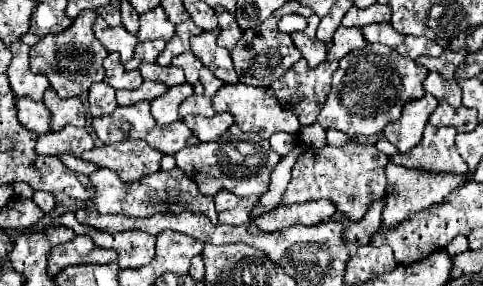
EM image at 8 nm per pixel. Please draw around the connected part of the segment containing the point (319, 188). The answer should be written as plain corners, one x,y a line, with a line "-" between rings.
346,143
342,147
322,147
322,149
314,149
314,147
306,147
302,157
298,159
298,163
292,169
292,181
284,193
284,205
290,203
304,203
304,201
312,201
312,199
330,199
336,207
338,213
342,213
348,219
362,219
368,211
368,207
372,205
372,201
384,197
386,193
386,165
388,165
388,157
378,151
374,145
358,145
358,143

